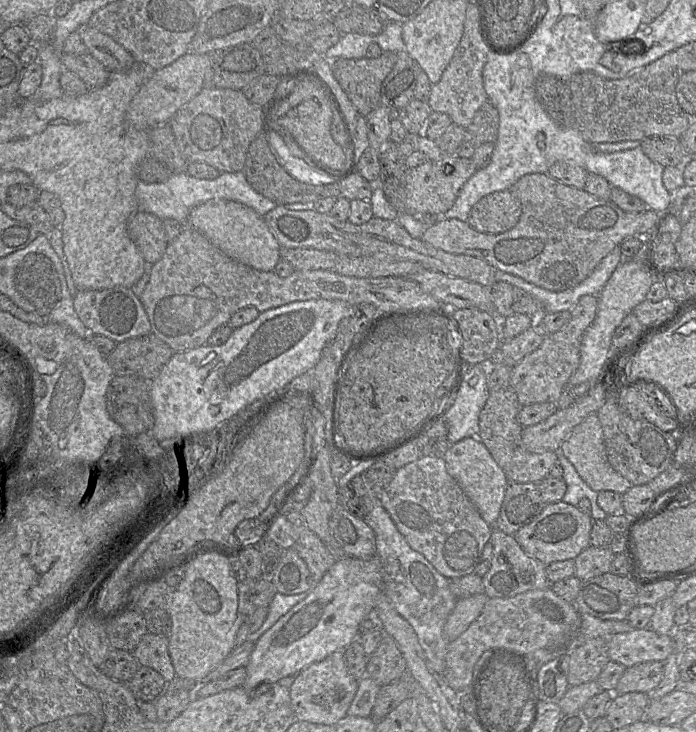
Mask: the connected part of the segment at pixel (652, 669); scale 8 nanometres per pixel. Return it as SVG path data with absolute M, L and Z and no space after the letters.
M647 661L626 667L613 694L628 692L649 693L661 681L663 672L664 661Z

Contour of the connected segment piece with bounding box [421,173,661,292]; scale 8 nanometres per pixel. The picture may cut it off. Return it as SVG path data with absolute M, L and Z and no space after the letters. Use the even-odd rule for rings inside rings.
M547 173L522 176L511 188L521 203L518 223L510 230L497 234L484 234L458 219L444 219L430 226L421 240L445 252L479 258L496 270L518 276L525 281L553 292L573 288L583 282L616 246L629 237L647 238L656 228L660 213L651 209L625 212L610 199L600 199L550 177Z

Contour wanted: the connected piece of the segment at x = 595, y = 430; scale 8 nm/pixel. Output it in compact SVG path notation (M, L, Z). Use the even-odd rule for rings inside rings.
M597 413L588 415L576 425L561 443L559 451L572 463L579 476L594 491L626 492L632 484L617 473L609 464L603 440L602 426Z

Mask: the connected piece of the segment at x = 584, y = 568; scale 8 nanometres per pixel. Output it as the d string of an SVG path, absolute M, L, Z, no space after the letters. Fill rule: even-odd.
M589 545L575 559L574 576L581 581L610 572L614 553L609 547L594 547Z

